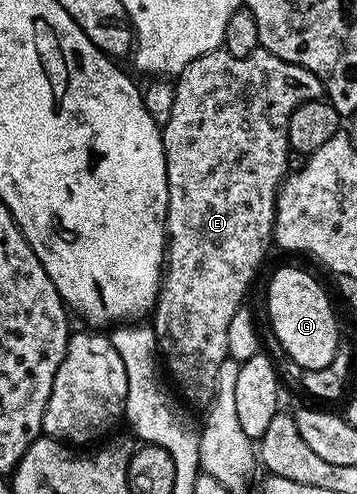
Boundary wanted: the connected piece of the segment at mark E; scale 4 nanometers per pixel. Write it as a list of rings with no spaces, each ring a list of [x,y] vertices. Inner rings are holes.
[[[217,49],[208,54],[202,54],[197,56],[197,60],[193,60],[189,63],[184,70],[174,79],[173,85],[175,87],[175,95],[173,96],[173,112],[169,112],[169,120],[162,126],[163,131],[163,147],[165,148],[165,172],[167,173],[167,187],[169,188],[169,200],[167,201],[167,253],[165,255],[165,269],[163,272],[163,281],[159,288],[159,297],[155,299],[155,309],[153,311],[153,325],[155,327],[155,339],[159,345],[159,352],[161,355],[162,365],[165,367],[166,373],[169,375],[170,381],[173,383],[174,389],[181,395],[184,403],[192,402],[195,406],[200,408],[206,408],[211,405],[215,400],[215,393],[217,392],[217,372],[221,372],[221,364],[227,359],[228,343],[228,327],[229,320],[232,319],[233,314],[237,312],[239,307],[244,305],[245,300],[243,297],[247,294],[247,289],[251,286],[251,281],[255,278],[255,273],[259,270],[259,265],[263,262],[263,257],[267,254],[267,249],[272,249],[273,235],[275,232],[275,195],[276,191],[273,189],[273,182],[271,186],[271,150],[282,151],[287,146],[287,129],[289,128],[289,116],[293,116],[293,112],[301,104],[311,102],[314,98],[323,98],[323,85],[321,80],[317,80],[317,76],[313,76],[313,72],[309,72],[305,68],[301,68],[297,64],[292,62],[286,62],[281,60],[277,56],[273,56],[273,52],[269,52],[265,49],[254,50],[249,52],[249,56],[233,56],[228,50]]]

